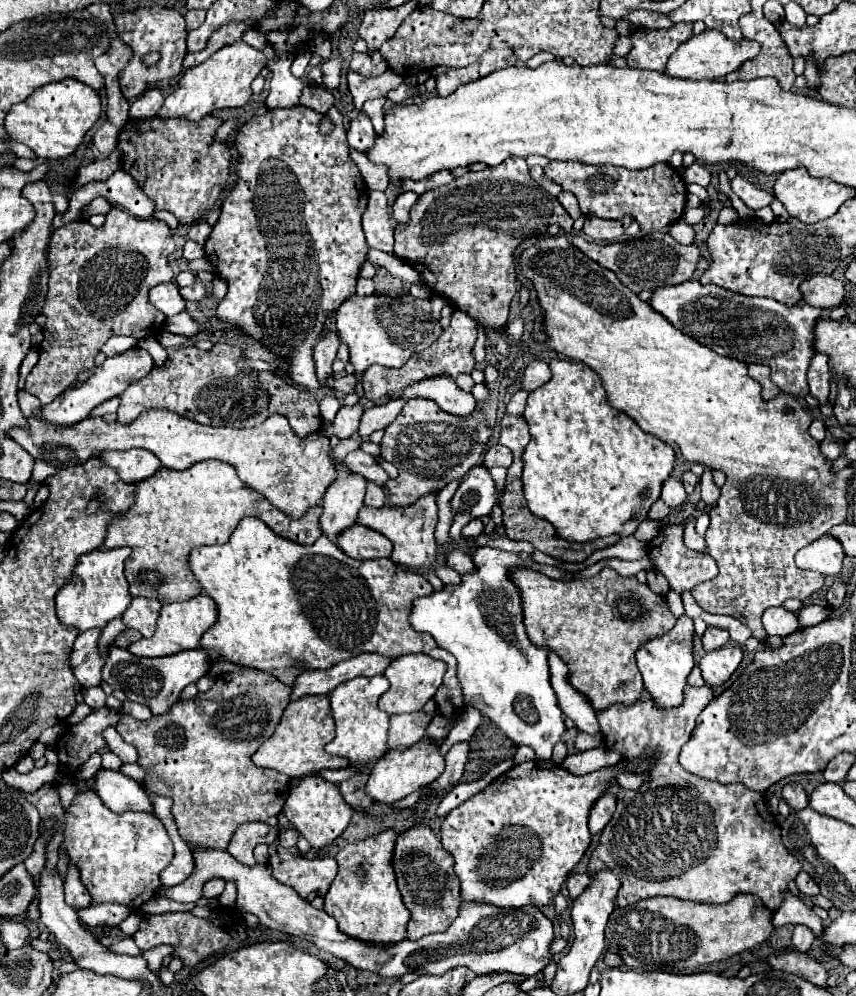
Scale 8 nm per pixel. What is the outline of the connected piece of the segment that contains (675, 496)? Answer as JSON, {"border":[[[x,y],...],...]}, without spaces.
{"border":[[[668,478],[664,482],[664,486],[662,486],[662,496],[660,498],[666,502],[666,506],[680,508],[686,502],[686,490],[684,490],[684,486],[682,486],[680,480]]]}

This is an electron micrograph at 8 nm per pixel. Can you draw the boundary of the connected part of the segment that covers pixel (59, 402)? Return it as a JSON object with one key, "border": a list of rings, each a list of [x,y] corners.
{"border":[[[132,348],[130,352],[118,354],[114,358],[106,358],[102,366],[96,366],[94,370],[80,374],[78,382],[72,388],[68,388],[66,392],[62,392],[54,402],[42,406],[40,418],[48,424],[58,424],[58,426],[78,424],[80,420],[90,416],[92,408],[96,408],[98,404],[102,404],[114,396],[120,396],[128,388],[128,384],[144,378],[150,370],[152,370],[152,356],[142,348]]]}

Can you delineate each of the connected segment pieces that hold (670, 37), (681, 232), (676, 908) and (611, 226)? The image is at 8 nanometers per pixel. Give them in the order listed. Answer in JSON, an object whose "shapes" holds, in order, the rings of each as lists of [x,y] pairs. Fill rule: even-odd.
{"shapes":[[[[672,24],[672,28],[648,30],[638,28],[630,34],[632,48],[624,60],[634,68],[648,68],[664,72],[670,54],[684,42],[694,36],[692,24]]],[[[678,220],[676,224],[670,224],[670,226],[668,226],[668,234],[670,234],[676,242],[682,242],[682,244],[692,244],[692,242],[694,242],[694,230],[692,230],[692,226],[688,226],[684,220]]],[[[738,894],[728,904],[696,904],[668,896],[644,898],[610,914],[606,942],[632,970],[682,972],[750,950],[774,932],[772,912],[754,894]]],[[[624,216],[622,220],[604,220],[604,218],[586,218],[582,232],[592,240],[616,240],[626,232],[626,228],[634,222],[632,216]]]]}

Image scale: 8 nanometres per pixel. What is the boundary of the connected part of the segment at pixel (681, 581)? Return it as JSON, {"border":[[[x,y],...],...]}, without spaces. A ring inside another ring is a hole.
{"border":[[[668,524],[668,526],[662,526],[654,536],[654,540],[648,544],[648,556],[654,562],[654,570],[660,572],[668,580],[670,590],[678,594],[682,594],[684,590],[692,590],[696,584],[712,580],[718,574],[718,566],[714,558],[710,554],[700,554],[686,548],[682,542],[682,534],[684,534],[682,524]]]}

